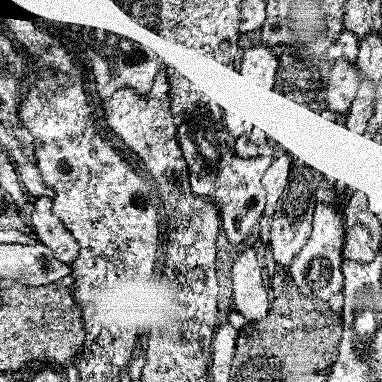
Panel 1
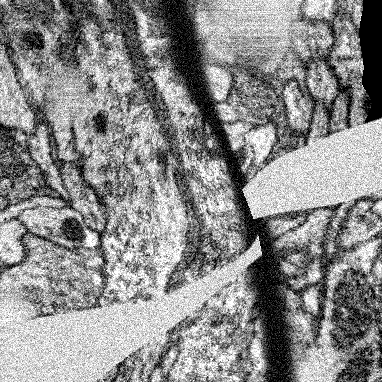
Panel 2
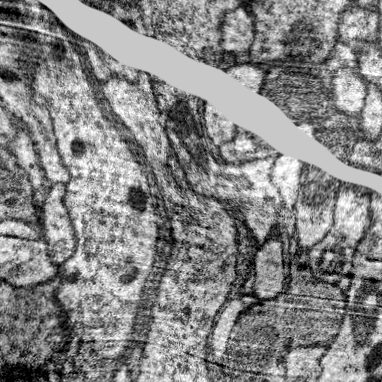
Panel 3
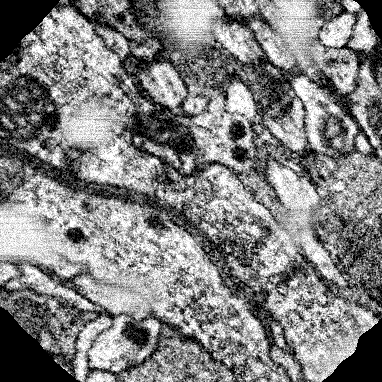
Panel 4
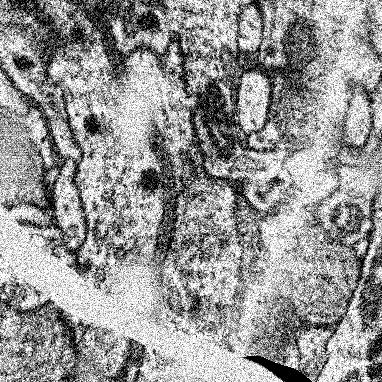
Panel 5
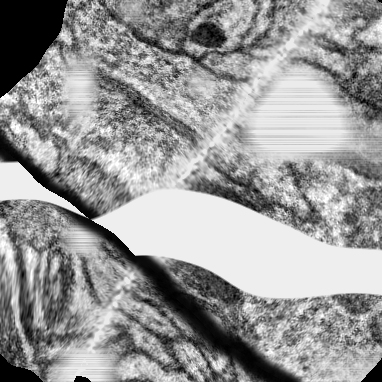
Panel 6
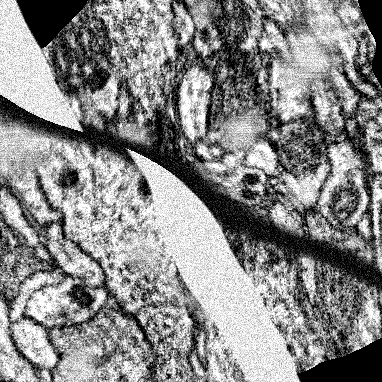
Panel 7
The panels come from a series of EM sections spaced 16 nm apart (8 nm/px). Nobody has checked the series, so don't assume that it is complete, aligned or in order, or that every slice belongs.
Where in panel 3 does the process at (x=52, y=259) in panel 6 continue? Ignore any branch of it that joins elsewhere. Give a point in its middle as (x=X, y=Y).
(x=330, y=260)

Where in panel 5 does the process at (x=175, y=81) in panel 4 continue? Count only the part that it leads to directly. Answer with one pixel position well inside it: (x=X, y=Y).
(x=254, y=93)

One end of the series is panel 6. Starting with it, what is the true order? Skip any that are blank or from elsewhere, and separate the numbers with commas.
6, 2, 4, 7, 1, 5, 3

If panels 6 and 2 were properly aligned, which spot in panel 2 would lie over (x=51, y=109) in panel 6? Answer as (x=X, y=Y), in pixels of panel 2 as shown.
(x=222, y=343)

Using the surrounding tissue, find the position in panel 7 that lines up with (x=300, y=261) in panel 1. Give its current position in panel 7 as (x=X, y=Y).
(x=325, y=195)

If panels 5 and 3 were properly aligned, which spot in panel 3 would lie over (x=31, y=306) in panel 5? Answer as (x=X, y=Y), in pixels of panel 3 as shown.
(x=29, y=283)

